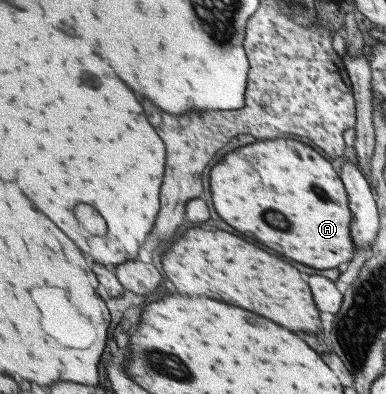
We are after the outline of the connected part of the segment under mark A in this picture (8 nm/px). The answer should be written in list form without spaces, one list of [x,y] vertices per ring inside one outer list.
[[[266,140],[256,142],[236,152],[228,154],[222,164],[212,170],[212,196],[218,214],[236,230],[244,232],[248,238],[254,238],[292,260],[298,260],[306,266],[330,270],[338,268],[344,262],[350,262],[357,254],[356,246],[350,236],[352,212],[348,206],[347,188],[340,174],[334,170],[332,162],[326,160],[314,148],[298,140]]]

